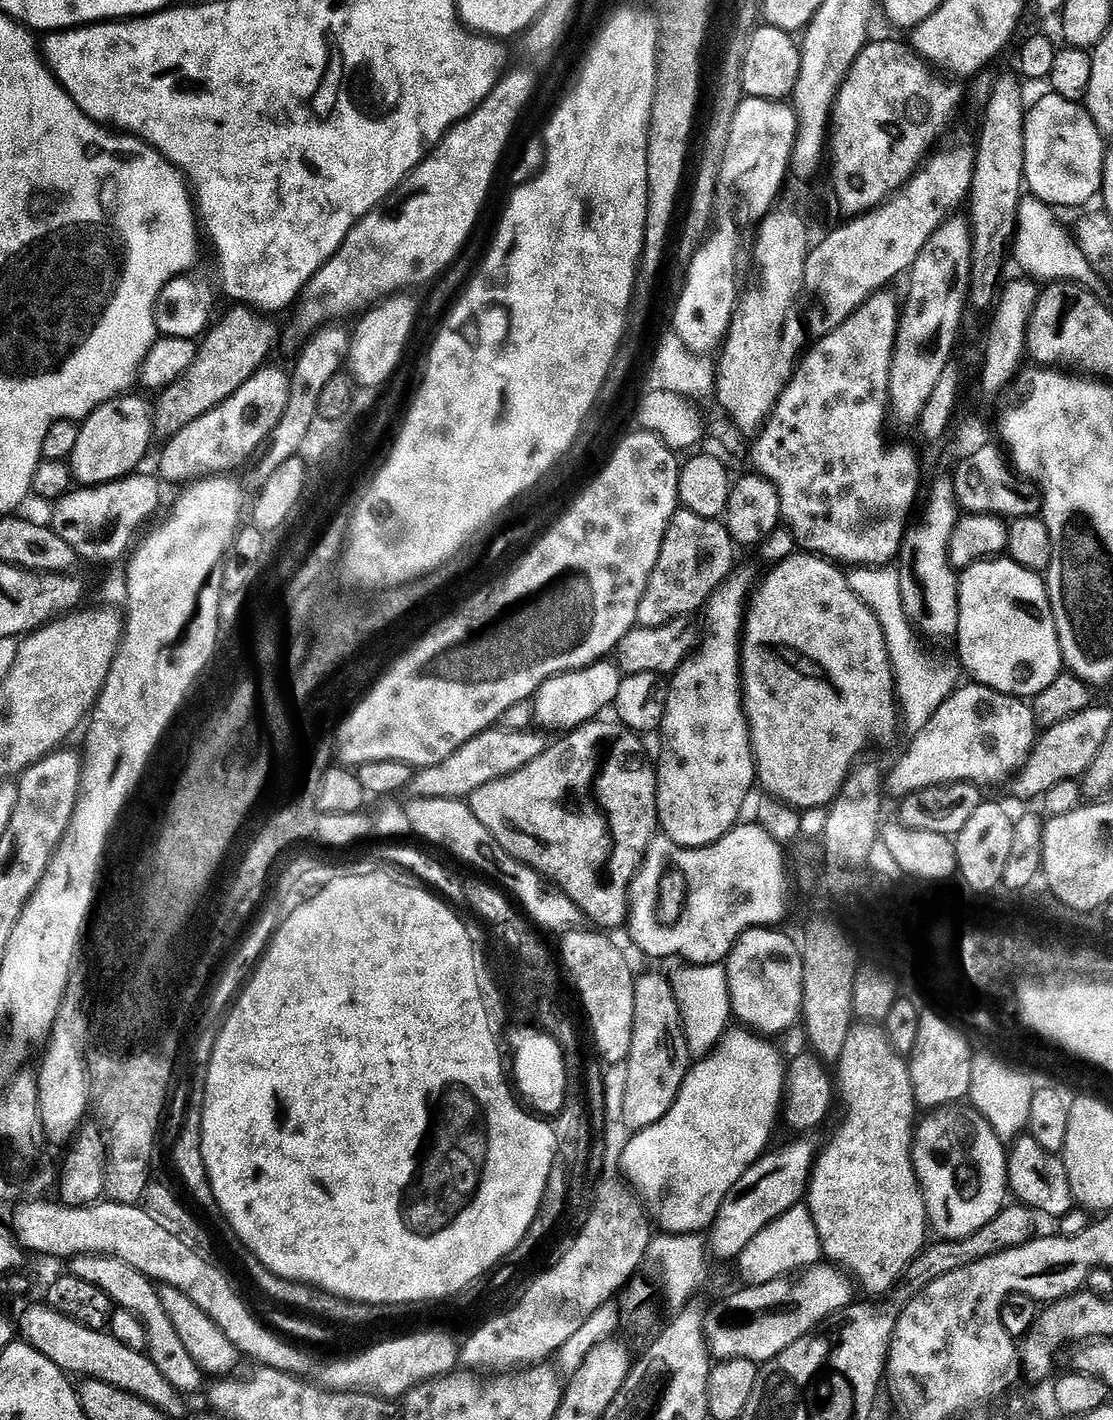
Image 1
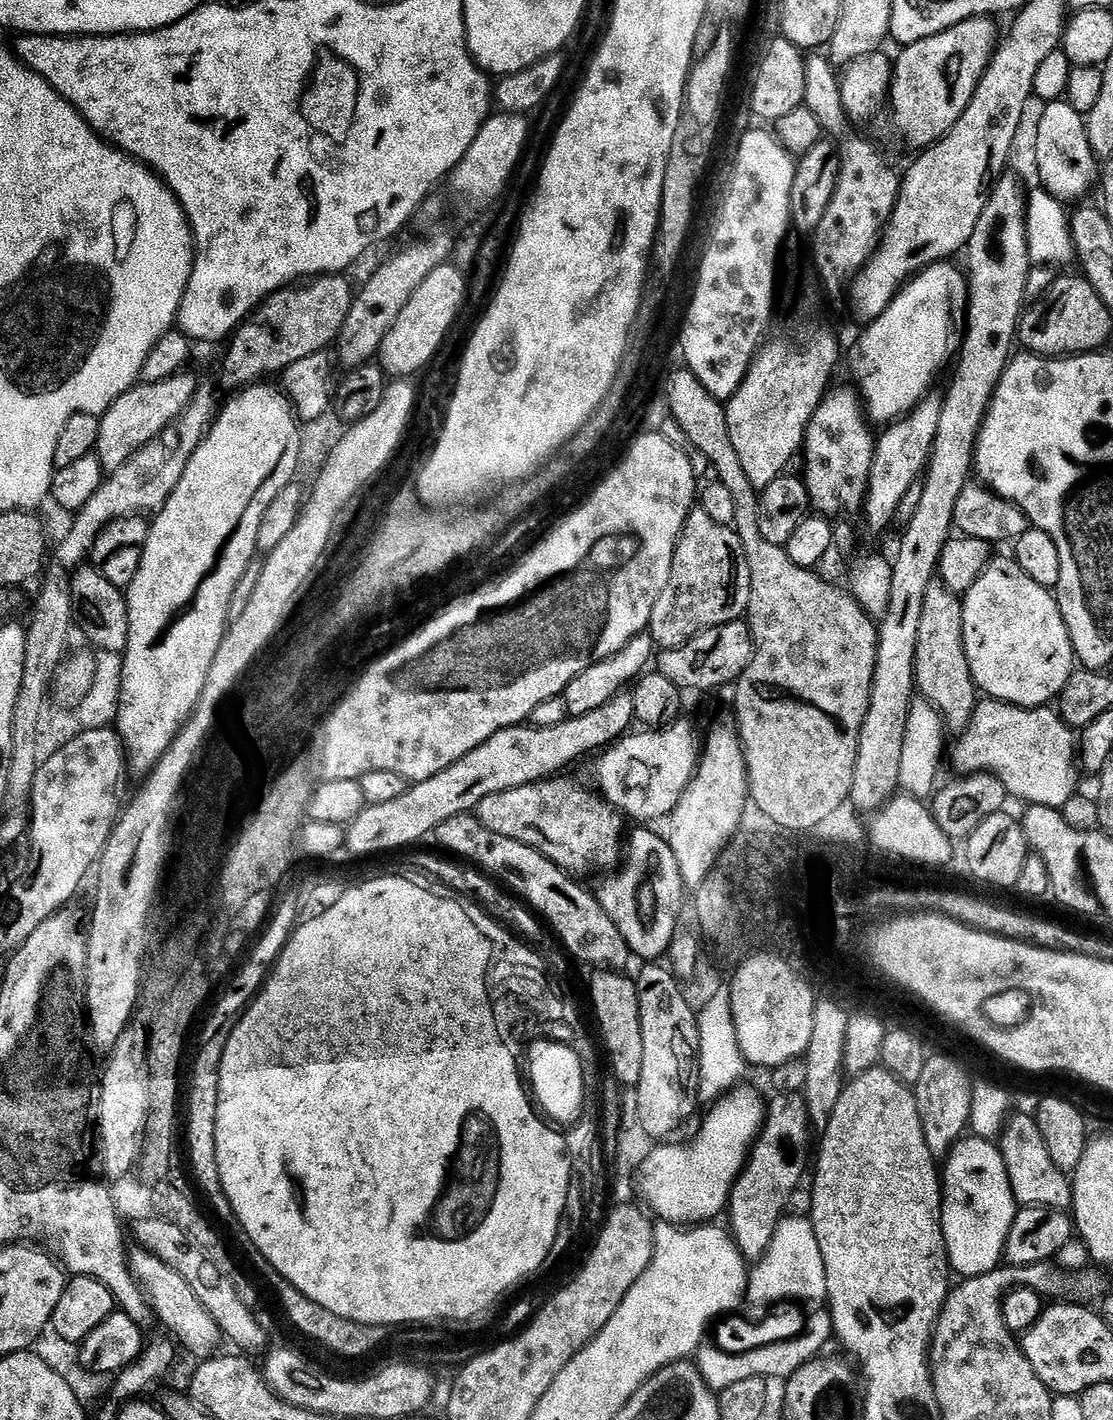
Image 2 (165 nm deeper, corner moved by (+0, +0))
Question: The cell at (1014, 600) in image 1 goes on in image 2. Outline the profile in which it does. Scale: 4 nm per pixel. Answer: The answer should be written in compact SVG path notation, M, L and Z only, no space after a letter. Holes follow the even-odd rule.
M1008 558L1008 560L992 560L980 574L972 580L969 587L963 593L964 604L959 609L960 620L963 624L963 649L965 658L968 659L968 666L971 672L972 681L975 687L979 689L985 697L994 700L1003 700L1006 704L1016 704L1019 708L1039 708L1047 705L1049 702L1055 701L1060 695L1062 686L1065 685L1070 674L1074 671L1074 653L1072 651L1072 639L1068 636L1066 630L1066 622L1060 613L1061 605L1057 604L1056 597L1049 589L1038 586L1038 582L1034 582L1034 578L1030 578L1023 572L1016 564L1015 559Z

